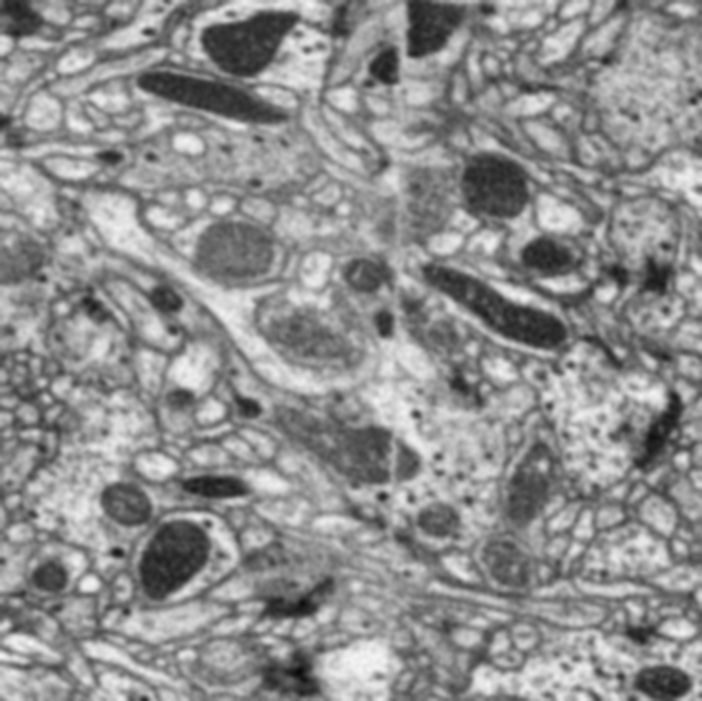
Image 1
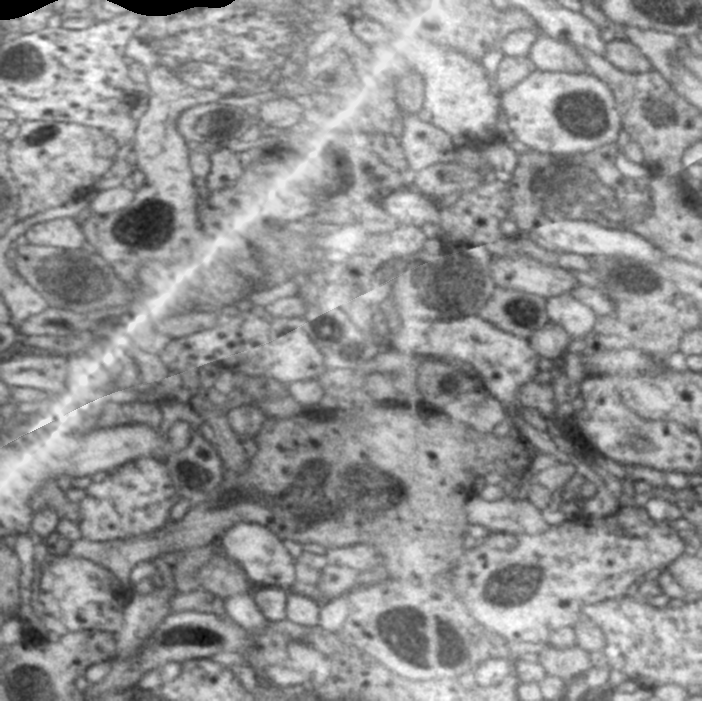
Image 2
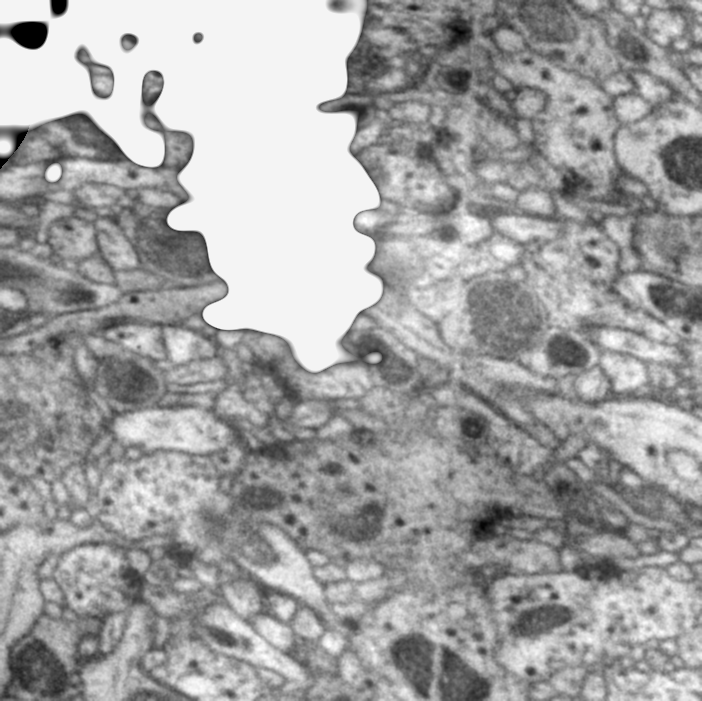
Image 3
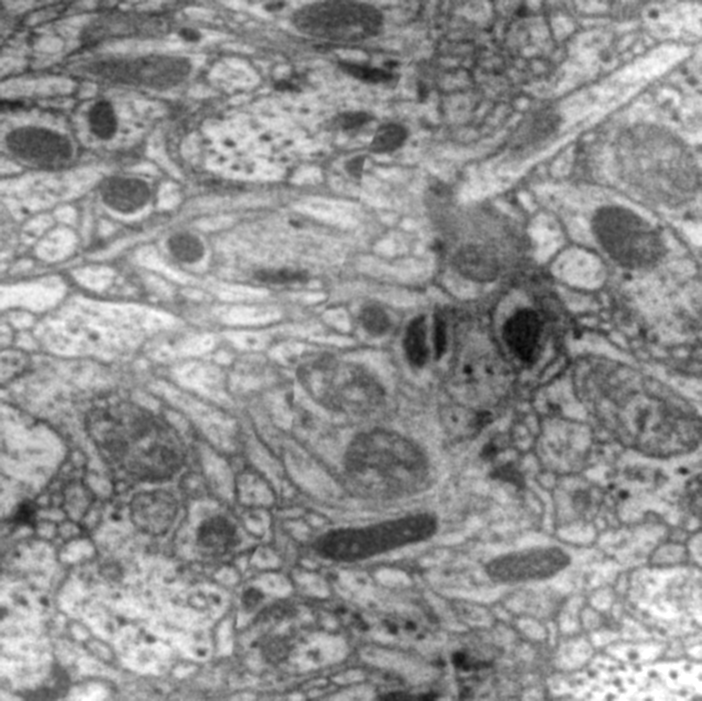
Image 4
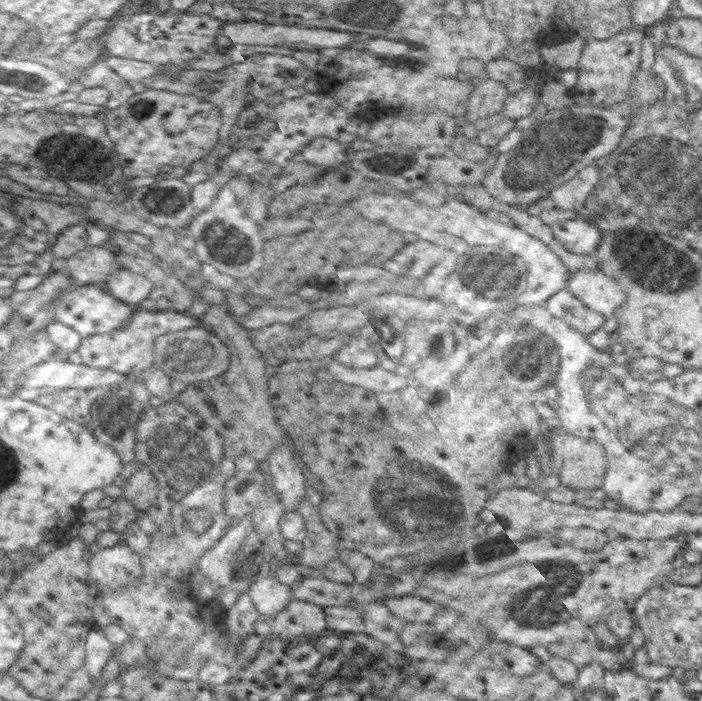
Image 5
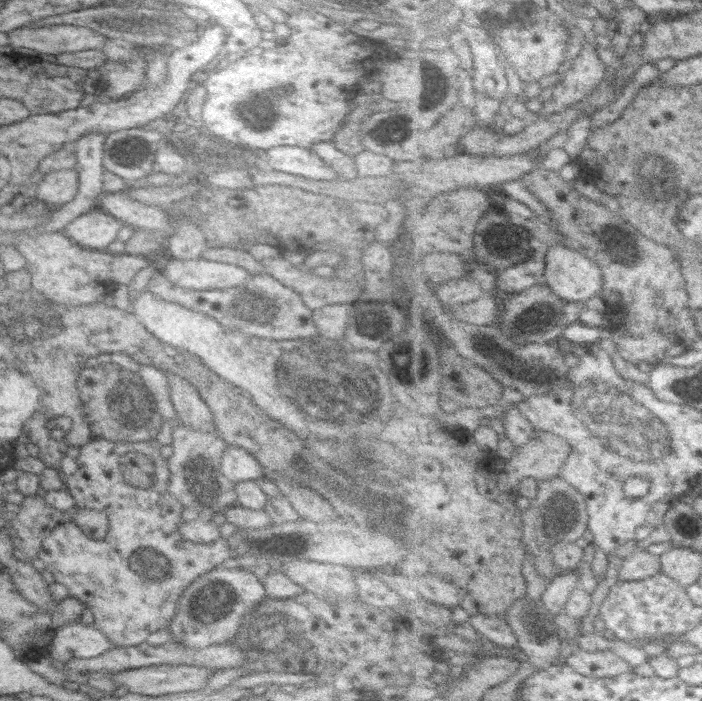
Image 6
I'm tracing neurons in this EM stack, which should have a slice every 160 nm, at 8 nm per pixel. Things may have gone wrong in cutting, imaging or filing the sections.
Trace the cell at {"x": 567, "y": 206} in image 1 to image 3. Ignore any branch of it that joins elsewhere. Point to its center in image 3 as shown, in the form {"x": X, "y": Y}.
{"x": 627, "y": 374}

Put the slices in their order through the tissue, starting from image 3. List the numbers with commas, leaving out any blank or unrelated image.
3, 2, 5, 4, 6, 1

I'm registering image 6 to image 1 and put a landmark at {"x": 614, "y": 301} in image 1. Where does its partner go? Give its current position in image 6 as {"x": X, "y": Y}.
{"x": 633, "y": 350}

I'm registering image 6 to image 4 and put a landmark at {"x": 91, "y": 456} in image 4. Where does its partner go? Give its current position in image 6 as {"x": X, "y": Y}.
{"x": 81, "y": 412}

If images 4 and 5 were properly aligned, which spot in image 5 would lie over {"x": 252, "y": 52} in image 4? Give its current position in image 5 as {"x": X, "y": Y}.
{"x": 280, "y": 40}

